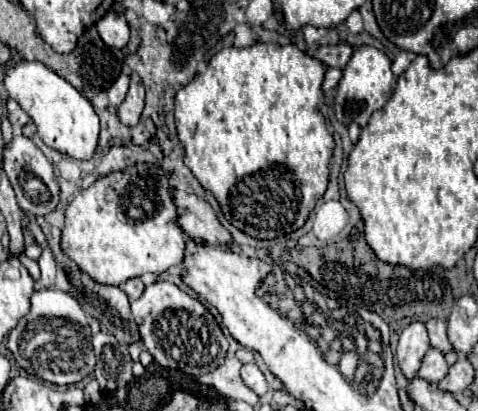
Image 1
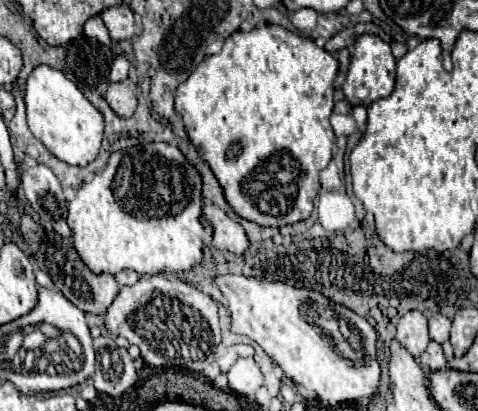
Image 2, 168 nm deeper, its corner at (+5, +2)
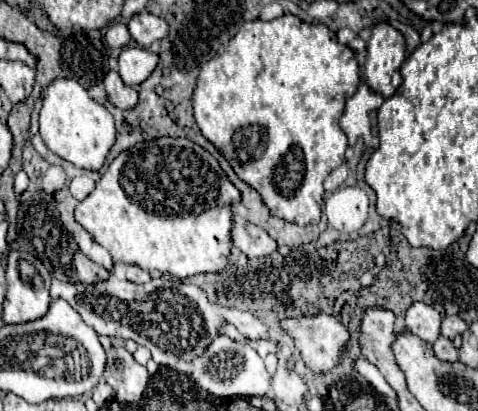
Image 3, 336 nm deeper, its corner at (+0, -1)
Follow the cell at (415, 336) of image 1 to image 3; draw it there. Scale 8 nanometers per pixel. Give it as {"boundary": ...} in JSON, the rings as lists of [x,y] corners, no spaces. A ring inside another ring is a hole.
{"boundary":[[[416,301],[406,311],[406,329],[428,343],[434,343],[438,339],[440,323],[442,323],[442,313],[432,305]]]}

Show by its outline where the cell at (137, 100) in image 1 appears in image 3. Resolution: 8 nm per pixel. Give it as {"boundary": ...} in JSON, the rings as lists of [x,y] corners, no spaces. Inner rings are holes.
{"boundary":[[[108,71],[104,77],[104,87],[108,93],[108,99],[118,107],[118,109],[132,109],[138,103],[138,93],[136,89],[128,87],[118,71]]]}

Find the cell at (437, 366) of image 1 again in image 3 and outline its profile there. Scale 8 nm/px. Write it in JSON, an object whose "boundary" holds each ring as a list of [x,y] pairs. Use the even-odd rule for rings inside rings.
{"boundary":[[[440,335],[434,343],[434,351],[442,361],[458,361],[458,349],[452,345],[452,339],[444,339]]]}

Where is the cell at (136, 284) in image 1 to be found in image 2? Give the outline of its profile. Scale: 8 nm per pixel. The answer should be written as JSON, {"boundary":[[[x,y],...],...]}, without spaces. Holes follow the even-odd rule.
{"boundary":[[[123,270],[123,272],[119,272],[119,274],[115,276],[115,280],[117,280],[119,286],[133,286],[139,278],[141,278],[141,276],[139,276],[135,270]]]}

